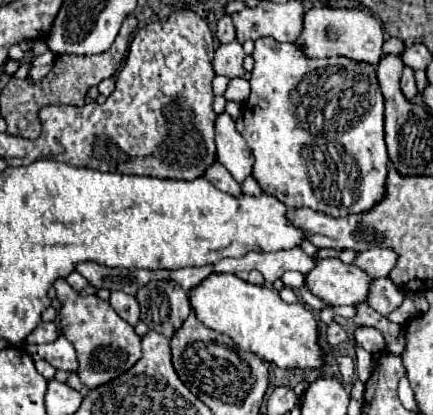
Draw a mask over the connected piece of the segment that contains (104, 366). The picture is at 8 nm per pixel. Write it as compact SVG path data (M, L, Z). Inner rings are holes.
M64 278L56 279L54 287L56 287L56 293L58 293L61 303L60 331L78 351L78 361L80 361L78 377L80 377L82 385L86 385L88 389L100 387L100 385L116 379L118 375L126 373L142 357L140 337L134 333L132 325L128 325L126 321L122 321L118 317L118 313L110 307L108 301L102 301L96 295L88 295L88 297L78 295L64 281Z

